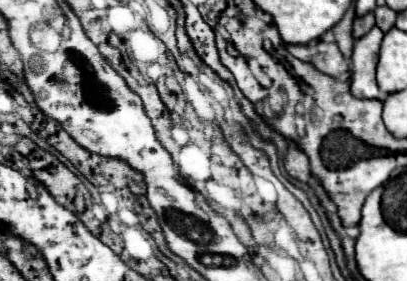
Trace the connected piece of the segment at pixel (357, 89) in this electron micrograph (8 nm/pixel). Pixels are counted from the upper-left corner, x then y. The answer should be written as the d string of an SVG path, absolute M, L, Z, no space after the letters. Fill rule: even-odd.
M375 26L369 34L359 38L351 56L351 94L355 98L369 100L385 100L385 94L377 88L375 82L375 66L379 60L379 46L383 40L383 32Z

